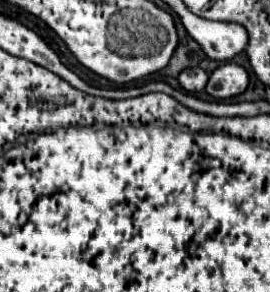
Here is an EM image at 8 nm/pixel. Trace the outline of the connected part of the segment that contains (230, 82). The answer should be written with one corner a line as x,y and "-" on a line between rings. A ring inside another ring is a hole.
223,63
211,73
205,89
215,99
227,99
243,93
247,85
249,85
249,73
245,67
235,63

